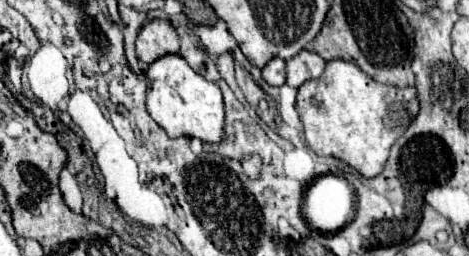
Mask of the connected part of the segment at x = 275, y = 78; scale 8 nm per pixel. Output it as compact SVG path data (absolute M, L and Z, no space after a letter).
M271 58L265 66L263 66L263 78L267 84L271 86L281 86L285 84L285 60L281 58Z

